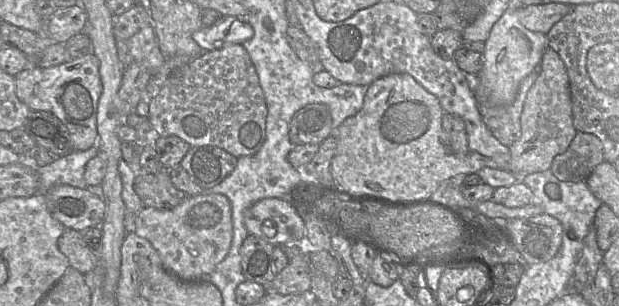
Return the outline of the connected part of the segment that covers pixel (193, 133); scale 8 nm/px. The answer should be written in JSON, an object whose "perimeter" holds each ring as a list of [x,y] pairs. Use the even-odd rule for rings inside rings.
{"perimeter":[[[231,43],[213,51],[203,51],[199,56],[176,69],[162,87],[155,94],[151,94],[148,119],[152,126],[152,137],[177,136],[186,141],[191,147],[215,146],[238,158],[253,155],[261,148],[266,139],[266,116],[267,106],[265,97],[250,56],[242,44]]]}

